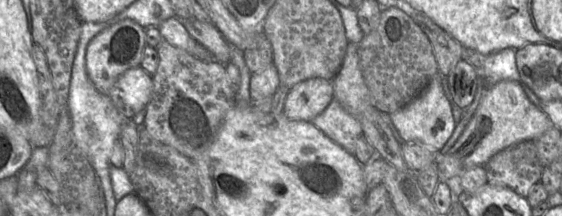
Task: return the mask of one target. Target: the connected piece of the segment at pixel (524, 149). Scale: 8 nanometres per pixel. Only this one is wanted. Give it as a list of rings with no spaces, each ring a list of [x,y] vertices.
[[[531,140],[500,150],[483,167],[488,184],[509,188],[523,197],[541,180],[544,171],[537,157],[536,146]]]

